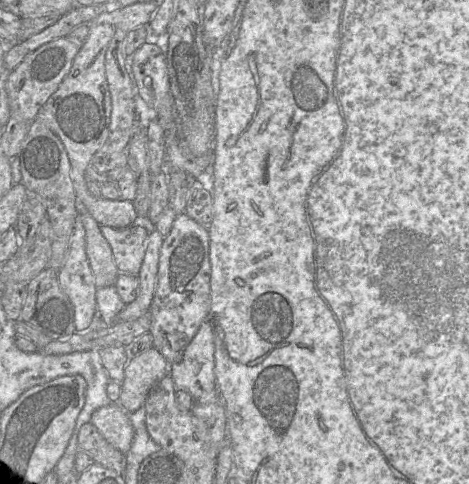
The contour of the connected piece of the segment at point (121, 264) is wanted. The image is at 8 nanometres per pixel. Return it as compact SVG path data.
M131 225L116 229L100 226L101 233L108 241L119 273L138 276L145 252L148 231L143 225Z

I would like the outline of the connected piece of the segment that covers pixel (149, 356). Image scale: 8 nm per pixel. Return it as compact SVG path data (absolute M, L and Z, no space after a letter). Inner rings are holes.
M153 347L130 358L125 366L124 379L120 384L118 404L129 414L135 412L144 406L151 389L169 374L169 371L170 364Z

